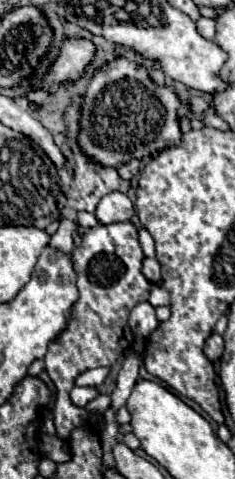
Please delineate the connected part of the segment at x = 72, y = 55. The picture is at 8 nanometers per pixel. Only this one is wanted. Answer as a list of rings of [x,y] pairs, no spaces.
[[[65,36],[63,46],[49,66],[45,78],[31,84],[33,90],[49,90],[53,84],[73,84],[85,74],[85,68],[93,62],[95,44],[91,38],[69,38]]]

